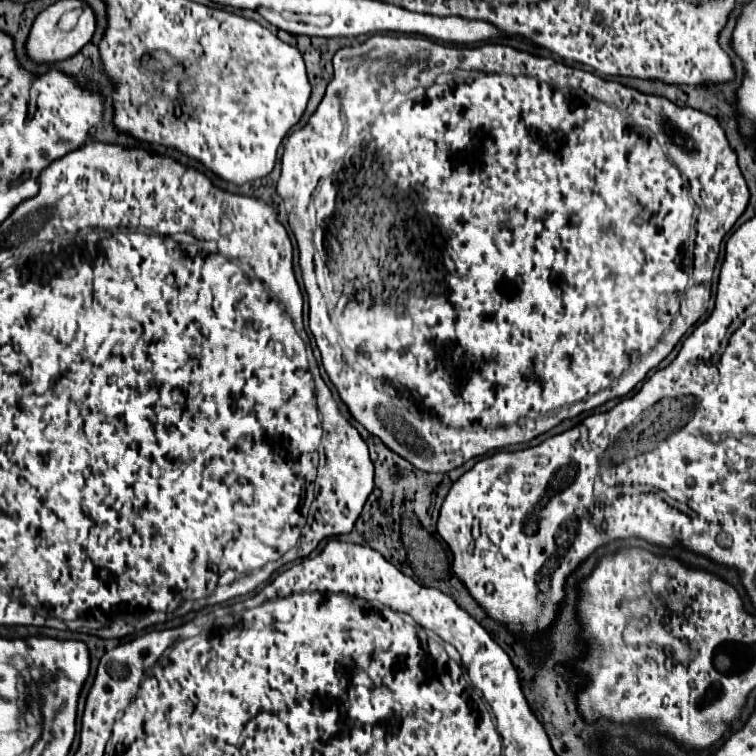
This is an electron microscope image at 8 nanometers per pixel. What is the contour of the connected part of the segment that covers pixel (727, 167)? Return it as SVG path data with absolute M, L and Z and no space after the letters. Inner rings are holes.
M373 35L361 45L351 45L351 47L339 49L333 57L333 69L335 69L335 75L333 75L331 83L327 85L325 97L319 103L317 111L309 117L309 121L301 129L293 131L289 141L287 141L287 147L285 147L285 153L283 153L283 171L281 171L281 179L277 183L277 193L283 199L287 219L289 219L289 227L291 227L295 239L297 239L297 245L299 245L299 267L301 267L301 273L303 273L305 291L309 295L309 329L311 329L311 333L317 341L317 347L321 351L323 367L325 367L329 379L335 383L341 399L347 403L351 415L367 431L377 435L391 451L399 453L403 459L407 459L413 467L417 467L421 471L427 471L427 473L447 473L451 469L461 467L463 463L467 463L469 459L473 459L477 455L483 455L491 449L501 449L501 447L509 447L509 445L517 445L517 443L527 443L533 437L537 437L541 433L547 433L551 427L559 425L563 419L575 417L583 411L589 411L591 407L603 405L605 401L627 395L639 381L645 379L645 375L651 369L655 369L673 351L673 347L679 343L679 339L707 313L709 301L697 301L695 297L691 297L691 289L711 291L711 277L713 277L713 271L715 271L715 265L717 265L717 259L719 259L721 241L727 235L727 231L735 225L735 221L743 215L743 211L749 203L749 189L747 189L747 183L745 183L745 179L739 171L737 155L729 147L729 143L725 139L725 131L721 129L719 121L715 117L711 117L709 113L703 113L703 111L697 111L697 109L691 109L691 107L679 107L665 97L647 95L647 93L641 93L633 87L625 87L617 81L605 81L605 79L601 79L597 75L591 75L589 71L583 71L583 69L567 67L563 63L559 65L551 57L541 57L541 55L533 55L529 51L519 51L511 45L495 45L495 43L485 43L481 47L449 47L449 45L439 45L439 43L435 43L427 37ZM395 69L405 69L403 75L407 75L407 69L431 71L437 77L435 77L433 85L429 85L425 89L427 97L421 97L421 99L409 99L407 97L403 101L397 101ZM455 69L477 71L477 73L471 73L467 77L457 77L453 81L437 85L439 77L443 77L445 73L451 73ZM691 203L695 203L694 215L697 225L695 224L693 265L691 265L691 273L689 273L689 267L685 267L683 255L687 255L685 245L687 245L687 241L691 241L691 211L693 211ZM379 263L381 263L381 295L379 295Z

